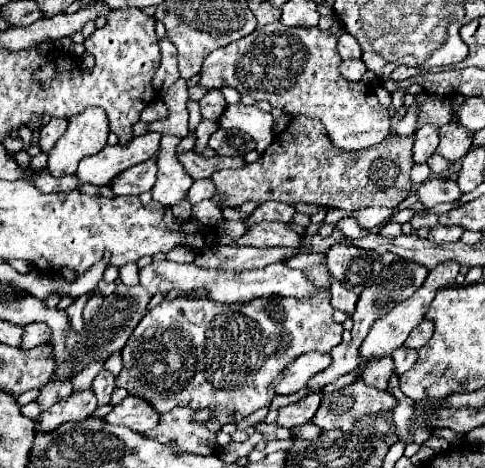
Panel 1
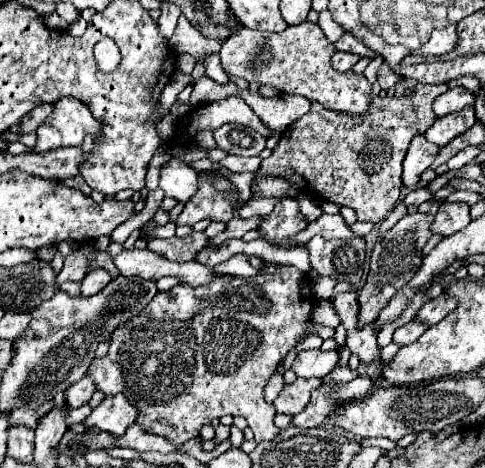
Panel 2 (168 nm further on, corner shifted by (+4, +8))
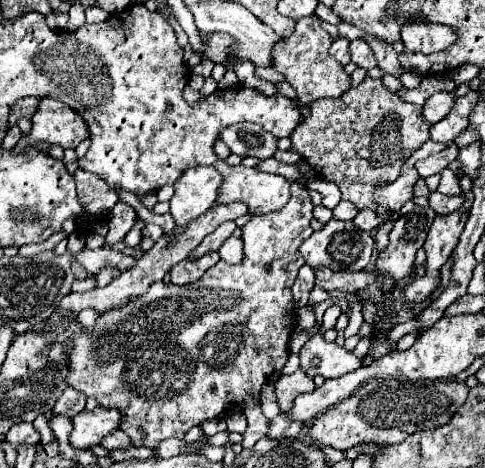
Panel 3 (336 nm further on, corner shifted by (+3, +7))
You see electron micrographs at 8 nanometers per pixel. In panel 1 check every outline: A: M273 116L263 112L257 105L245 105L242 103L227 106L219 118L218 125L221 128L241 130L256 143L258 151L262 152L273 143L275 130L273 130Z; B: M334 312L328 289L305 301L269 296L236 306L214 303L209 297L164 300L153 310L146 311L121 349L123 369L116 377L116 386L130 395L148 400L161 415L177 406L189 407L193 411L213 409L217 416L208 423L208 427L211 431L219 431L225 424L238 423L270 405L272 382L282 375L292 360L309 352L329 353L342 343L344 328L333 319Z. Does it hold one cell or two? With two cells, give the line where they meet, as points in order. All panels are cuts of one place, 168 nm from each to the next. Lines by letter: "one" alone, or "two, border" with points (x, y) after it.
A: one
B: one

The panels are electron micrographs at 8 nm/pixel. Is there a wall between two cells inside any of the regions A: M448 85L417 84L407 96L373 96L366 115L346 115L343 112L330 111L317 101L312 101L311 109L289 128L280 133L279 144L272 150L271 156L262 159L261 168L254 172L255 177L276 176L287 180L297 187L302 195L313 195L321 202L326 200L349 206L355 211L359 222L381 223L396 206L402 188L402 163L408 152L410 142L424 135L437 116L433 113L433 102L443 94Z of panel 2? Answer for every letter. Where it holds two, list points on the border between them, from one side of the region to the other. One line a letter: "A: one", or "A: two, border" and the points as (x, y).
A: one

